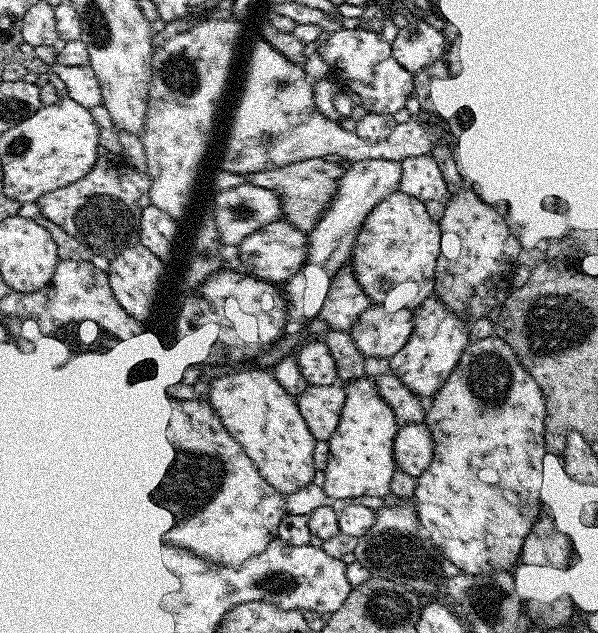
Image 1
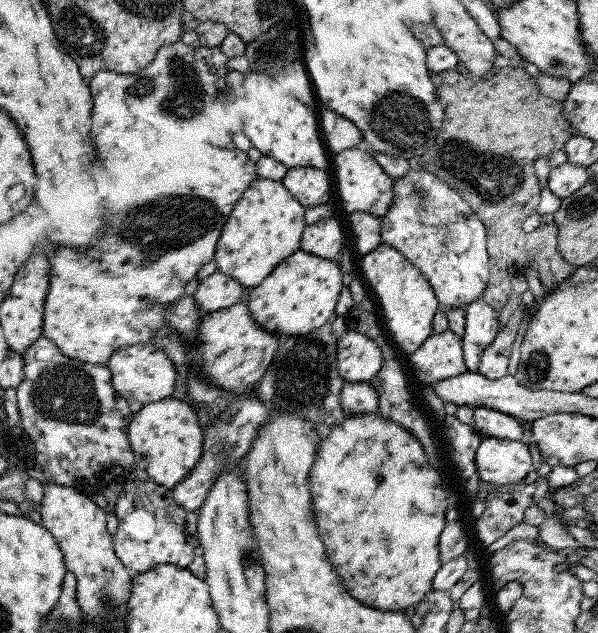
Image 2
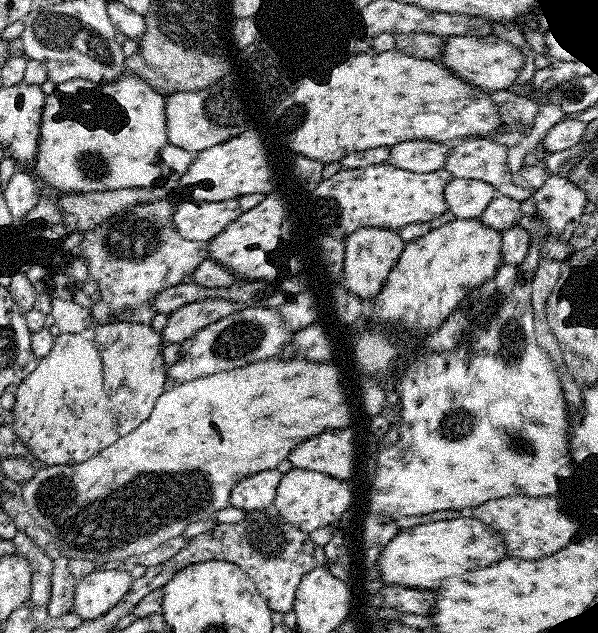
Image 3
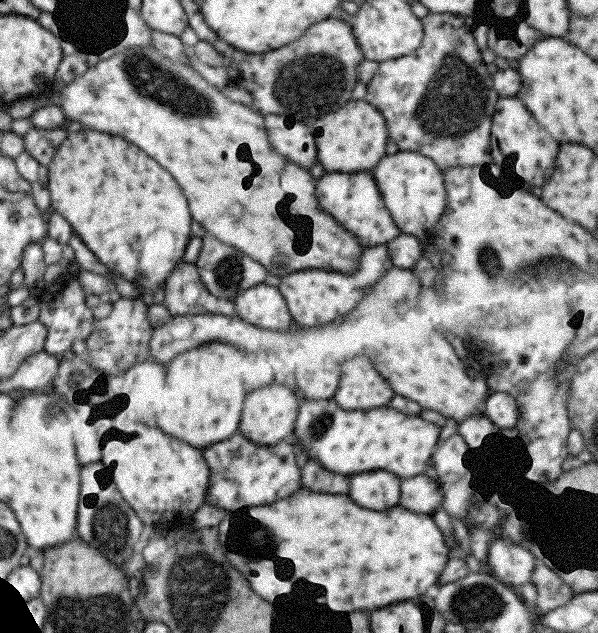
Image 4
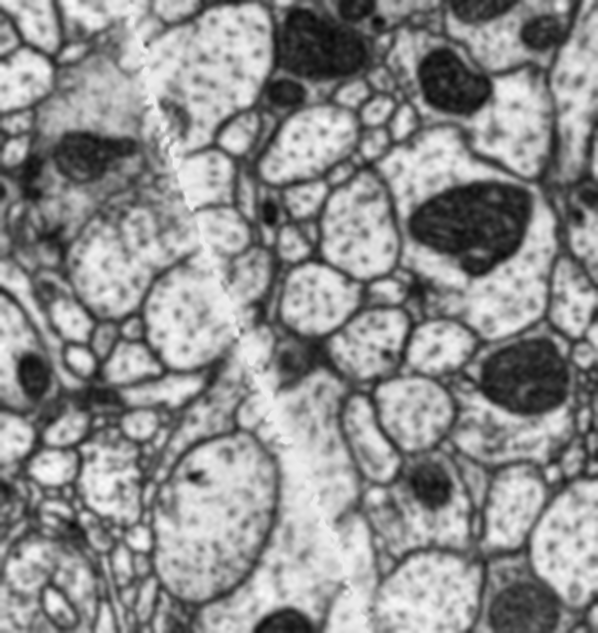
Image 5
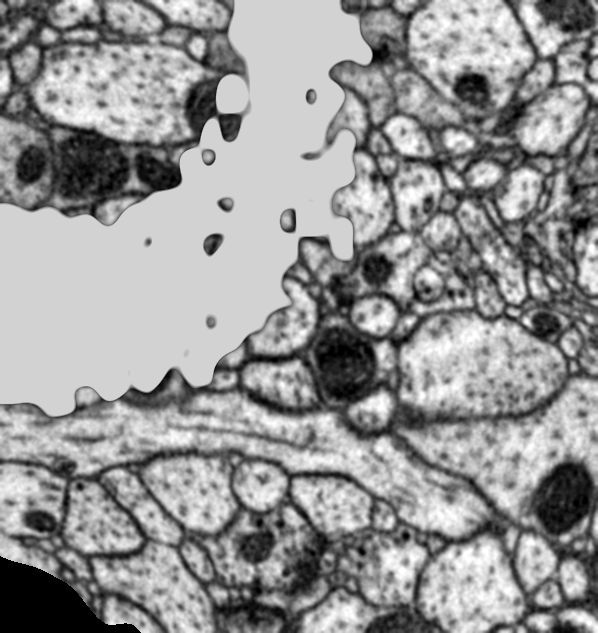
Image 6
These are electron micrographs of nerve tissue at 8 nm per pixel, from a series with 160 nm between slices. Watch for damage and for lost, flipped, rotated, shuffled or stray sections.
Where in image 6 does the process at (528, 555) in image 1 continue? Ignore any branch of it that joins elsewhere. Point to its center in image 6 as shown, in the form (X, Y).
(131, 18)

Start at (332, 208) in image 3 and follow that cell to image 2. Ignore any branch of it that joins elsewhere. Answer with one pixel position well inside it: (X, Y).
(286, 130)

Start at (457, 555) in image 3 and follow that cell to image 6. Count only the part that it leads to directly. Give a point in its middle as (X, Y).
(127, 489)

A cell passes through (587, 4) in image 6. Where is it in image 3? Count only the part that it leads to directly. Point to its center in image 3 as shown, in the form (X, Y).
(75, 41)

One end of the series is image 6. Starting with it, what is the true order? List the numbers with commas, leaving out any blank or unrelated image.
6, 2, 5, 1, 4, 3

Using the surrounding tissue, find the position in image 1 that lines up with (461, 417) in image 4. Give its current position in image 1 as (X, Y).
(320, 505)

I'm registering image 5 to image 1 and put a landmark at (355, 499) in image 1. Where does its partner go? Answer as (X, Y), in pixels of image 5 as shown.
(330, 112)

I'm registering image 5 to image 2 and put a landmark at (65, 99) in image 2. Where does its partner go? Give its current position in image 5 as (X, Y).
(559, 87)

